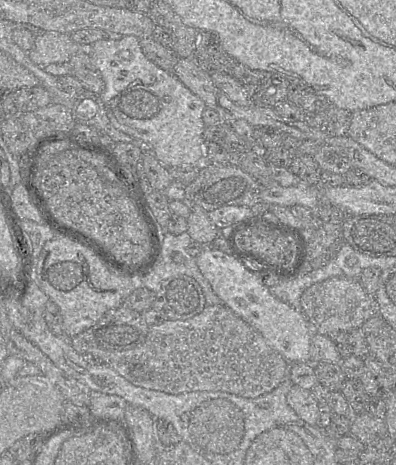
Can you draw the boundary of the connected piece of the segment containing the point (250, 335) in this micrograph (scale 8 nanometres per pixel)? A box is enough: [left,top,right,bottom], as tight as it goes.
[68,305,290,399]

